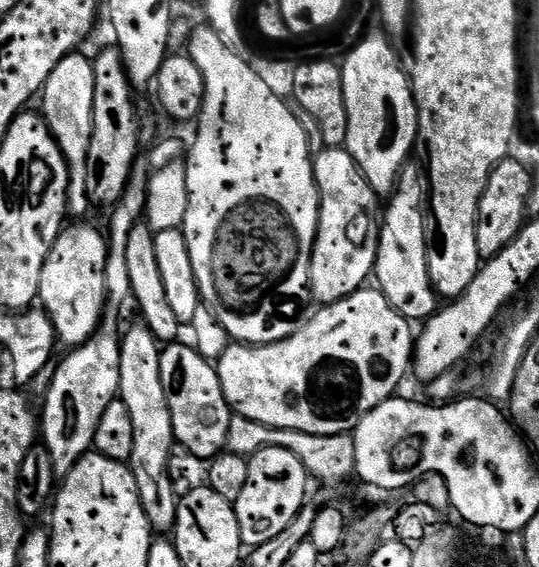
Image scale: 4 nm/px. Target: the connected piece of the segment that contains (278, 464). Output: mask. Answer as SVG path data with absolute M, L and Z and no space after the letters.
M267 447L251 456L248 459L248 468L250 478L240 496L234 500L234 506L242 541L245 548L251 549L266 545L266 541L278 537L294 521L296 514L306 505L307 499L304 498L308 495L310 476L302 461L294 457L294 453L277 447Z

